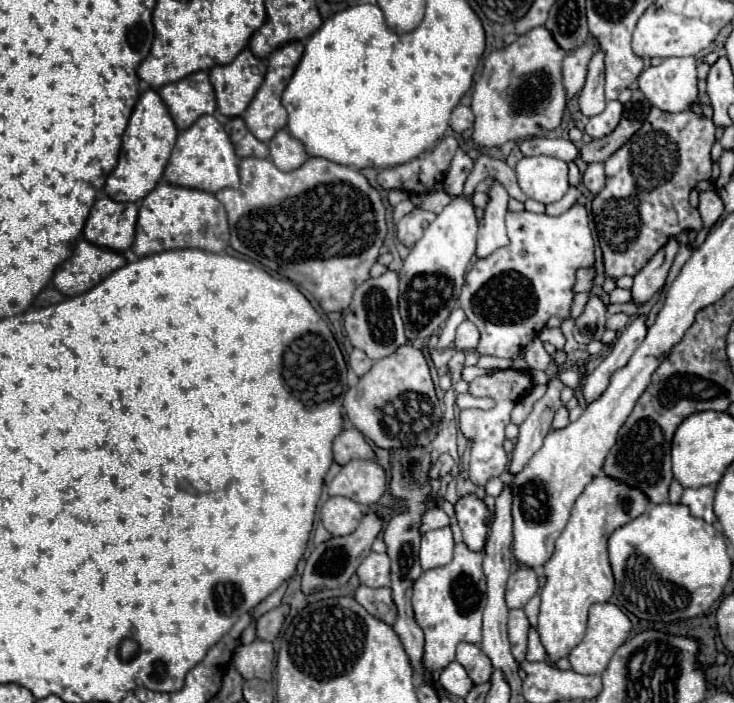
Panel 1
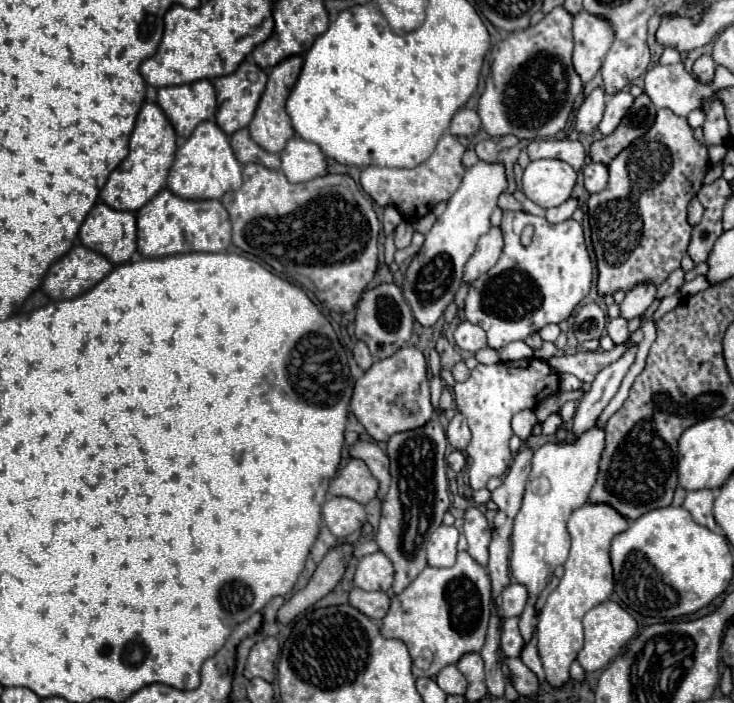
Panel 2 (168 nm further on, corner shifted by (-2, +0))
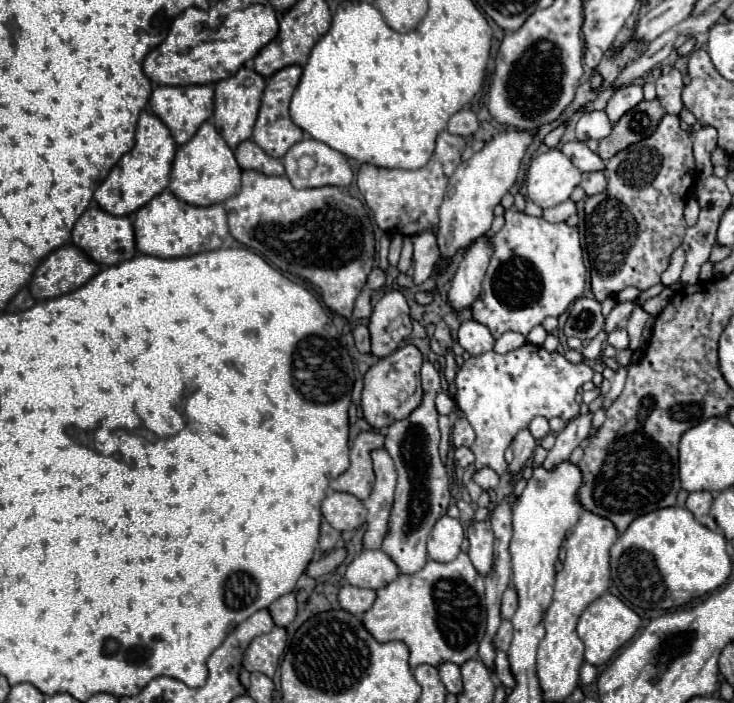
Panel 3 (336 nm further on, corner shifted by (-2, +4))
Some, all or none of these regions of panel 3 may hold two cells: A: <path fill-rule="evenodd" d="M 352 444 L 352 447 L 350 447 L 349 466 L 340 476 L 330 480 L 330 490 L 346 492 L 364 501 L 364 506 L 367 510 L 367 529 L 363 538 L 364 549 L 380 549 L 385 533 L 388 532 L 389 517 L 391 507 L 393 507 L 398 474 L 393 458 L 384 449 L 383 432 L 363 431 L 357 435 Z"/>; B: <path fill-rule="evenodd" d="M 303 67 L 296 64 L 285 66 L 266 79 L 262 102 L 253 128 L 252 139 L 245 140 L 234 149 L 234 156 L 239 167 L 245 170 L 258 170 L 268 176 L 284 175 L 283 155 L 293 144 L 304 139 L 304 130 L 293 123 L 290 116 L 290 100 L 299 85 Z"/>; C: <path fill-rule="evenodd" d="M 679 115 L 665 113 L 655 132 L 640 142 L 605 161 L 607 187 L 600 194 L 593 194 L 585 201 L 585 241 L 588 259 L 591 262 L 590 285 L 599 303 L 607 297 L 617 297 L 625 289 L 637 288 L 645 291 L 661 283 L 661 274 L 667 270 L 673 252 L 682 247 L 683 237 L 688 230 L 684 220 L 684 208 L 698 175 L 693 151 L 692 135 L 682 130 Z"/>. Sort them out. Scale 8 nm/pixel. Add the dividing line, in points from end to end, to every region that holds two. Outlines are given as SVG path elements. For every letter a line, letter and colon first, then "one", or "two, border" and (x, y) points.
A: two, border (383, 448), (376, 447), (369, 453), (374, 481), (371, 491), (364, 501)
B: two, border (252, 138), (266, 153), (281, 159)
C: one

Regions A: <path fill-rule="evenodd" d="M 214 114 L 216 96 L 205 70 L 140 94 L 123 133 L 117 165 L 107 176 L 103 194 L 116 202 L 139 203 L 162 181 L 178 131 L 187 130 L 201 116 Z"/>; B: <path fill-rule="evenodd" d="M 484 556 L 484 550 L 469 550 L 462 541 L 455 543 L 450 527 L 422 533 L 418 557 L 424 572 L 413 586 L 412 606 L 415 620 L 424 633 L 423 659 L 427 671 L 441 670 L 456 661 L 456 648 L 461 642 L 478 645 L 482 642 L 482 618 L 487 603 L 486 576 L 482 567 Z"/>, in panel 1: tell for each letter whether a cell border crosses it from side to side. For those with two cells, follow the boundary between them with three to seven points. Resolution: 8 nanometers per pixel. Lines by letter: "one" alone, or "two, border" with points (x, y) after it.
A: two, border (157, 90), (168, 110), (178, 130)
B: two, border (456, 543), (453, 547), (451, 559), (447, 563), (424, 571)

